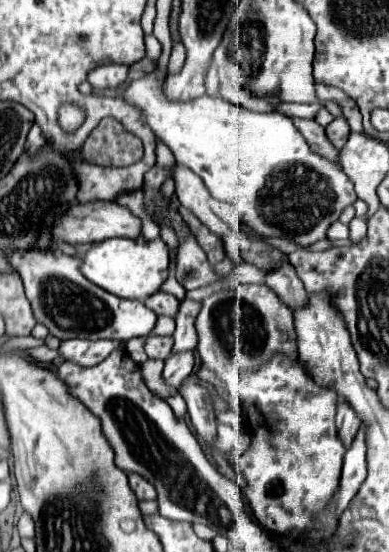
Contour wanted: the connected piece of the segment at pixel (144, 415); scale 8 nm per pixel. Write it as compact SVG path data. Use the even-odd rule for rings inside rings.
M118 349L106 361L94 367L80 367L64 361L58 367L58 375L70 385L70 393L78 397L94 415L102 421L102 431L116 453L116 465L122 471L138 473L154 483L158 491L158 511L172 521L204 523L226 535L232 521L232 509L244 503L238 497L238 505L230 501L230 509L222 501L214 501L218 493L212 491L212 479L228 479L216 471L204 457L196 437L184 421L176 419L170 405L154 397L142 381L140 367L128 357L126 349ZM202 497L202 499L200 499Z

